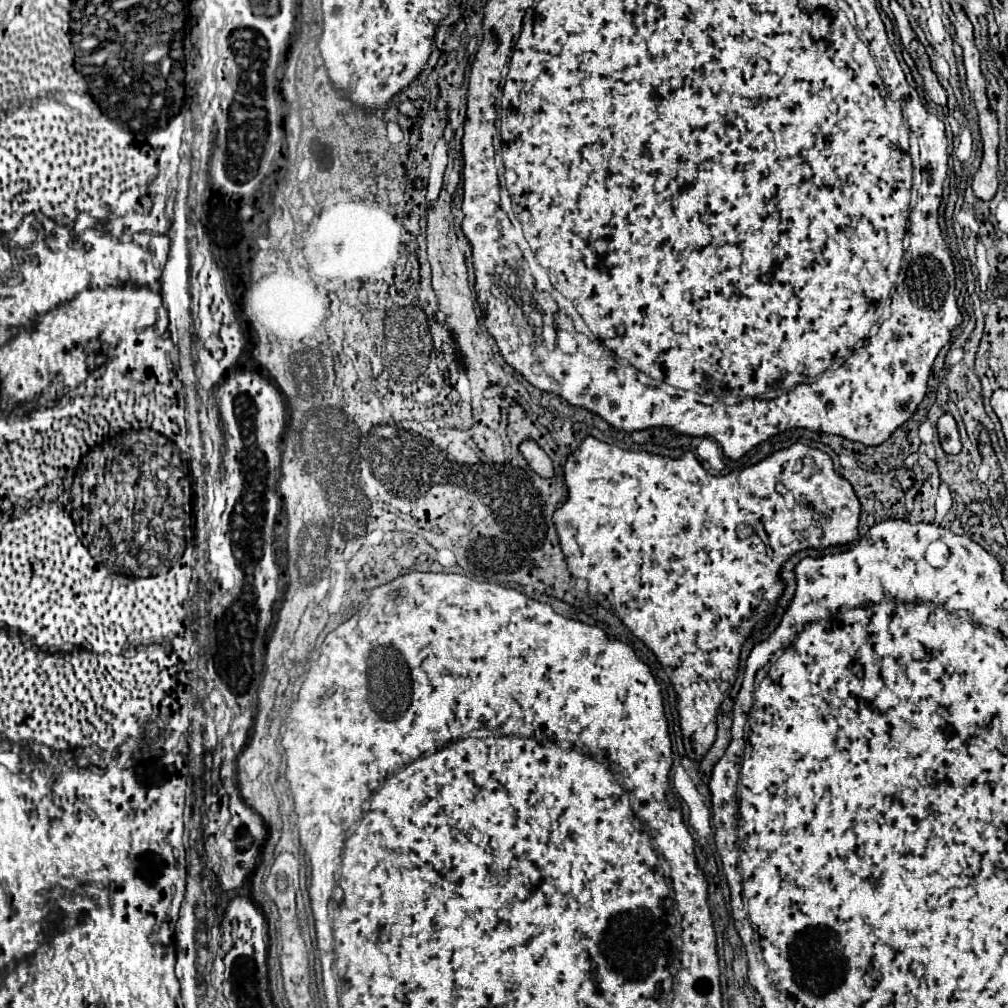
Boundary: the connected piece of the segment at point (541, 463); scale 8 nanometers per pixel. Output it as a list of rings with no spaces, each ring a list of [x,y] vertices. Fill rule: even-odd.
[[[531,440],[523,442],[519,446],[519,452],[523,454],[523,458],[527,460],[527,464],[541,476],[541,478],[553,478],[553,464],[551,458]]]

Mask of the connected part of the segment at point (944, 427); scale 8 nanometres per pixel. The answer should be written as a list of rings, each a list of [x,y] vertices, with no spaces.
[[[943,414],[937,422],[937,432],[941,438],[941,446],[947,454],[959,454],[961,452],[961,438],[957,432],[957,424],[951,414]]]

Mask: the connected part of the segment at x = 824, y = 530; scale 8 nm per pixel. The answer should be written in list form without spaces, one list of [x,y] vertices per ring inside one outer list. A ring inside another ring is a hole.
[[[587,436],[583,440],[583,446],[579,450],[575,450],[567,464],[565,464],[565,484],[569,488],[569,498],[567,502],[553,514],[553,522],[561,540],[561,548],[567,556],[567,564],[573,576],[577,578],[585,578],[589,582],[589,596],[601,604],[603,608],[611,610],[615,616],[619,616],[623,620],[623,624],[641,640],[645,642],[653,654],[657,656],[657,660],[661,662],[665,674],[669,676],[679,704],[679,722],[681,722],[681,730],[683,730],[683,742],[685,742],[685,750],[691,758],[699,760],[705,756],[705,752],[711,748],[711,744],[715,742],[715,716],[719,710],[719,704],[725,700],[727,696],[727,688],[733,686],[735,678],[737,678],[737,668],[739,668],[739,652],[741,652],[741,644],[747,640],[747,636],[751,632],[757,630],[757,626],[763,626],[781,592],[783,592],[783,582],[779,580],[779,568],[781,564],[795,552],[805,550],[805,548],[829,548],[835,544],[847,544],[853,542],[859,534],[857,534],[857,522],[859,522],[859,500],[851,488],[851,484],[841,478],[835,470],[833,470],[833,462],[831,458],[817,450],[817,448],[809,448],[805,444],[793,444],[787,450],[779,450],[775,454],[771,454],[769,458],[761,460],[759,464],[745,468],[737,474],[727,474],[727,476],[711,476],[699,462],[697,458],[687,452],[685,456],[673,460],[673,458],[663,458],[663,456],[653,456],[647,452],[623,452],[617,446],[605,444],[595,440],[593,436]],[[739,524],[749,524],[753,528],[753,534],[745,540],[737,538],[735,528]]]

